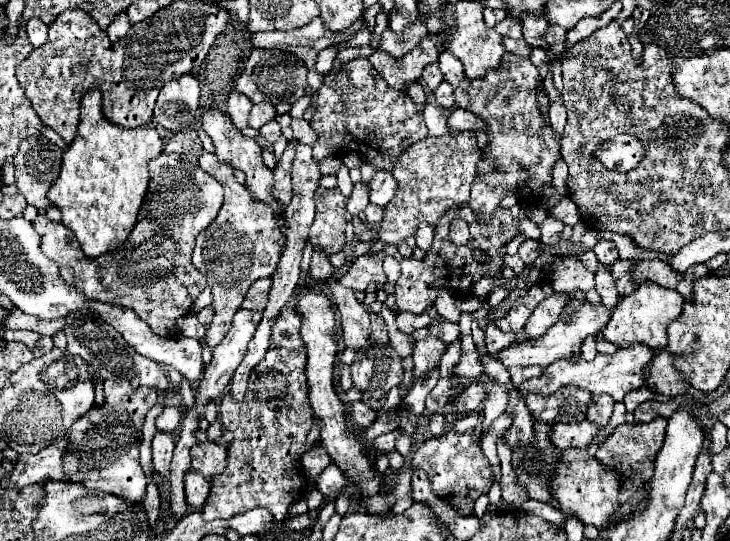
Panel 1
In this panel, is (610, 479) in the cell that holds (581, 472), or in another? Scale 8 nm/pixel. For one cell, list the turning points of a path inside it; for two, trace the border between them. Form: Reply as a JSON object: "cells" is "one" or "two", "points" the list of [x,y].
{"cells":"one","points":[[603,475]]}

